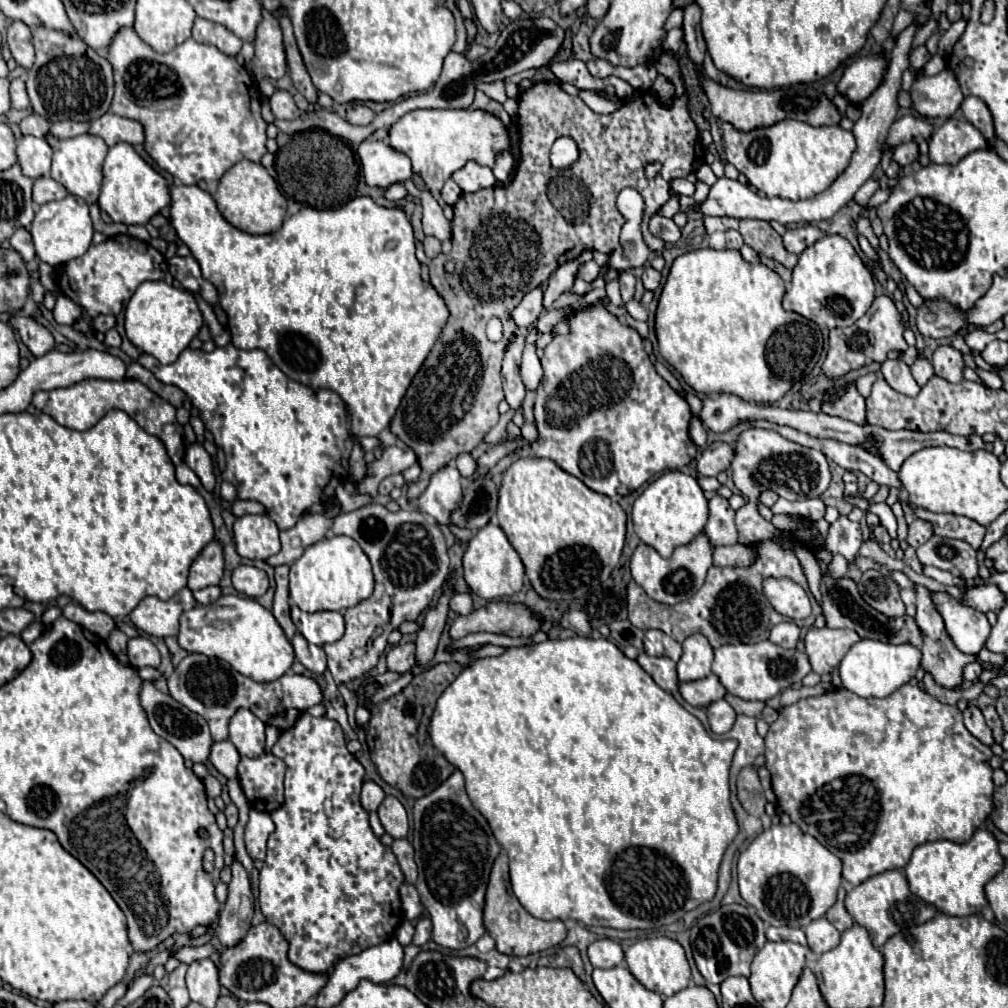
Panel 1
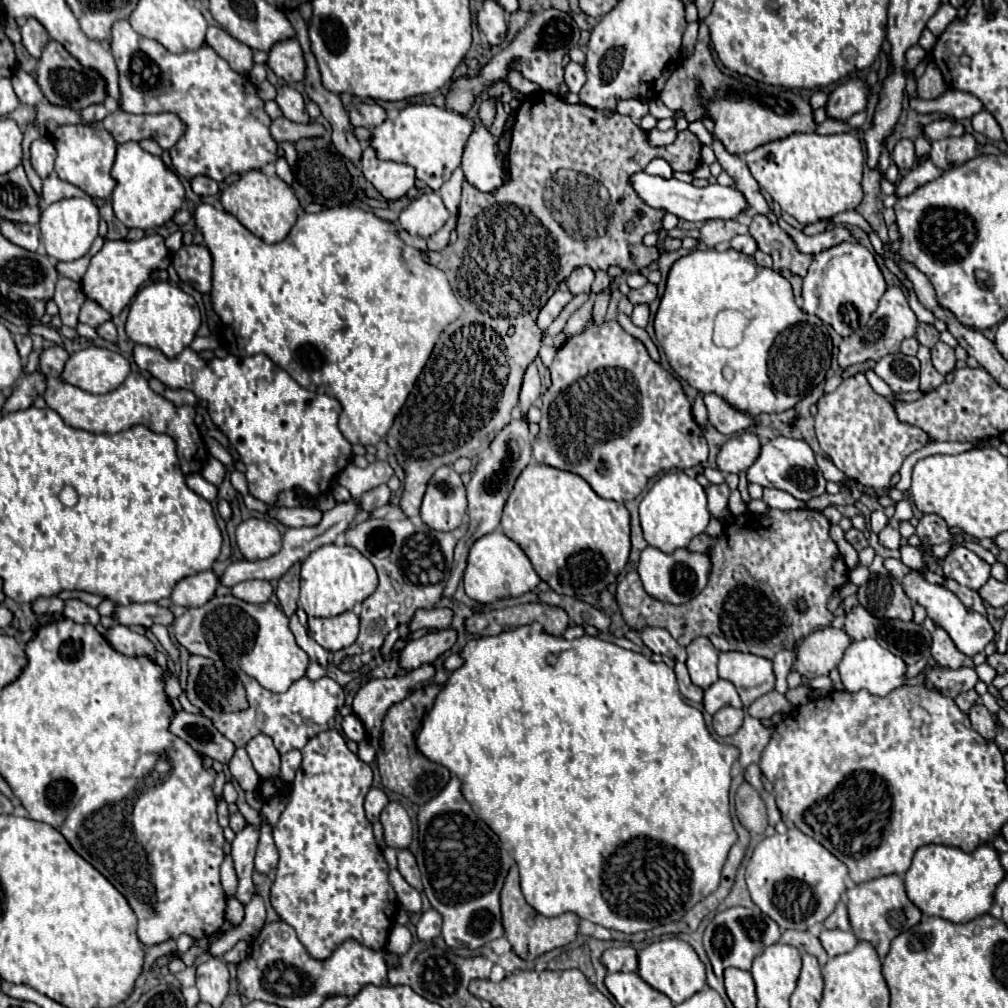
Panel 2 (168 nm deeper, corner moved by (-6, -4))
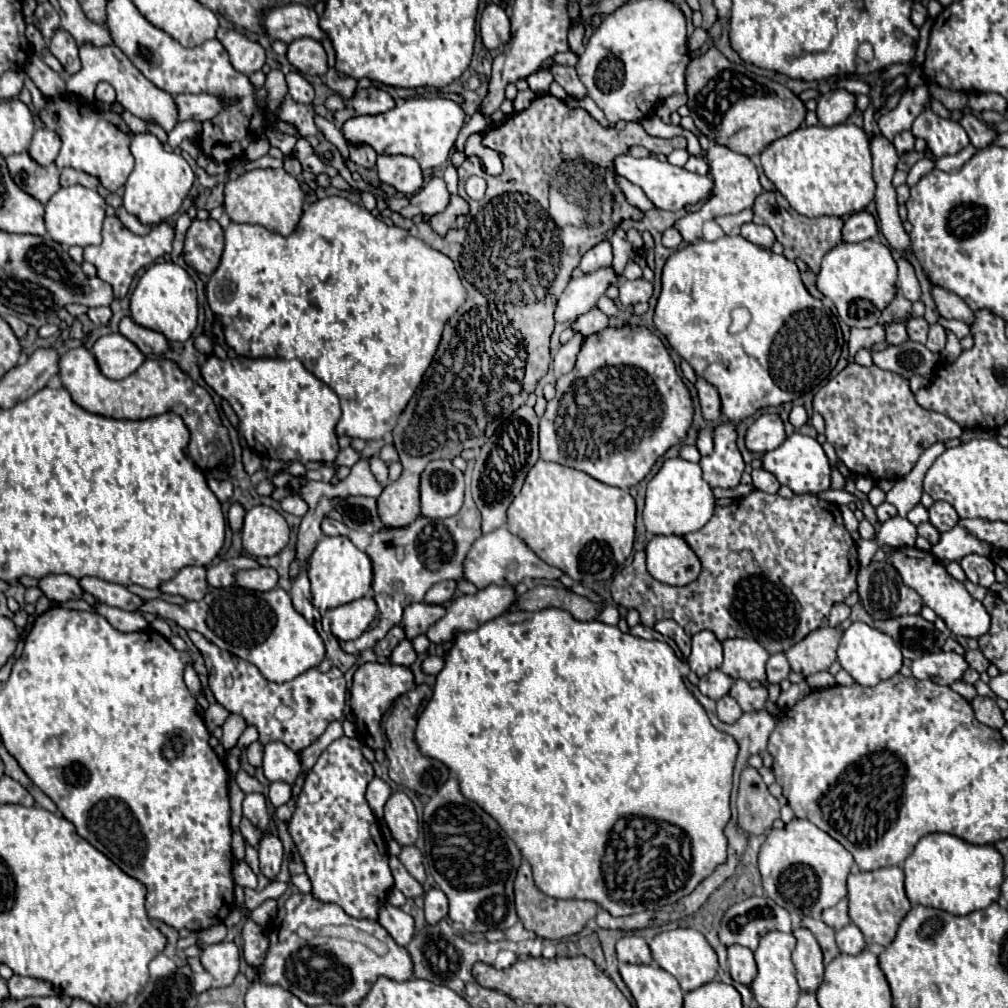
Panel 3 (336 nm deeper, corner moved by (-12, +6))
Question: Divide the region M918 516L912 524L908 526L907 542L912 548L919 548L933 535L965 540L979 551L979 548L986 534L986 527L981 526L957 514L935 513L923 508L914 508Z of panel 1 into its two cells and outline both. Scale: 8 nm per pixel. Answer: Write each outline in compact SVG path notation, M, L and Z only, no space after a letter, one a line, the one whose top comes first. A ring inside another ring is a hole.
M917 507L914 508L914 511L918 516L917 518L932 523L934 535L965 540L972 548L979 551L984 540L984 534L986 534L986 527L970 520L970 518L966 518L966 516L935 513Z
M916 518L912 524L908 526L908 537L907 542L912 548L919 548L930 537L934 535L934 530L932 523L927 520L921 520L921 518Z

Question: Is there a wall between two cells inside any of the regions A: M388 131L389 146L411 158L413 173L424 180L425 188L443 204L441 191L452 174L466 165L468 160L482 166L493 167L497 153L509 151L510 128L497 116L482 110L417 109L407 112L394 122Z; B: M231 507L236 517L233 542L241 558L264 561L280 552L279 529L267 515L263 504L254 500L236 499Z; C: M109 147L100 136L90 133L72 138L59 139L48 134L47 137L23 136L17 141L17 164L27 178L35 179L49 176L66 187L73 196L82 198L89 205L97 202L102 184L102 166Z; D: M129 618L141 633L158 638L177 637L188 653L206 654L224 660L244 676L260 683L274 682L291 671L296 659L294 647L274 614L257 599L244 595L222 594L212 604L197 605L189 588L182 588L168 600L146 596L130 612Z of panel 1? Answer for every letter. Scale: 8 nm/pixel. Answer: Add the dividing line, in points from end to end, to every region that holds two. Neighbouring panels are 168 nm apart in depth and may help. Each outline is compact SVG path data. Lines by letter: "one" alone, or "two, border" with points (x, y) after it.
A: one
B: two, border (266, 514), (247, 513), (236, 517)
C: two, border (47, 137), (46, 141), (52, 151), (50, 158), (51, 174)
D: two, border (196, 605), (186, 609), (179, 616), (177, 636)

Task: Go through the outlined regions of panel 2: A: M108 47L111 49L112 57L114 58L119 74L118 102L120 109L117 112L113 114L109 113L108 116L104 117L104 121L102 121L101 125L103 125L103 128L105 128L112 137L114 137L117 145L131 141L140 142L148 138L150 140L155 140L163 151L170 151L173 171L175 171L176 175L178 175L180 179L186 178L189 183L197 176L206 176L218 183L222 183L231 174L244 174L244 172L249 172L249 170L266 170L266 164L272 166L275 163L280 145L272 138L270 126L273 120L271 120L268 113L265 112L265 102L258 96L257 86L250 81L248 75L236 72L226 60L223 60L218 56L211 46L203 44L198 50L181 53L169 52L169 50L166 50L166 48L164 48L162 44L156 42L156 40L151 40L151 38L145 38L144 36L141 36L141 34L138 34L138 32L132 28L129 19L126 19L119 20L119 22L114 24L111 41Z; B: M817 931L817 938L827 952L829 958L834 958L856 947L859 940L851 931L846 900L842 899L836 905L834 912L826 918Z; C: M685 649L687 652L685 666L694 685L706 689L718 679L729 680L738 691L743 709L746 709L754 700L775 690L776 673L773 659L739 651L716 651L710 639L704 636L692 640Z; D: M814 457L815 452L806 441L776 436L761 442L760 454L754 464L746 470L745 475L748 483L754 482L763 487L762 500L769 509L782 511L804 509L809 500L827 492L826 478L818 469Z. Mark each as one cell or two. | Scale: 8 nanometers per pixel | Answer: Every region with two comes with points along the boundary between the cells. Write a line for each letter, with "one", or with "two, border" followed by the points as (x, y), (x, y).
A: two, border (120, 109), (137, 114), (171, 112), (183, 124), (184, 128), (170, 150)
B: two, border (822, 926), (836, 928), (850, 931)
C: two, border (719, 651), (716, 663), (717, 676), (719, 678)
D: two, border (763, 488), (776, 487), (806, 502)

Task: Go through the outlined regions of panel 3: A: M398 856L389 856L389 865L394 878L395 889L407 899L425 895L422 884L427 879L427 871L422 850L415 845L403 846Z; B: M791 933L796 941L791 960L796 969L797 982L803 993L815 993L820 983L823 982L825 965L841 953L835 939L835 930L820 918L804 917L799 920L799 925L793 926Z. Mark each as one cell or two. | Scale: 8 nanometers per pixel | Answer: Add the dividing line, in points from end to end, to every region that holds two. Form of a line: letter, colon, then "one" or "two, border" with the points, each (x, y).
A: two, border (397, 856), (403, 867), (421, 884)
B: two, border (798, 925), (805, 926), (811, 931), (821, 950), (822, 961), (825, 964)

